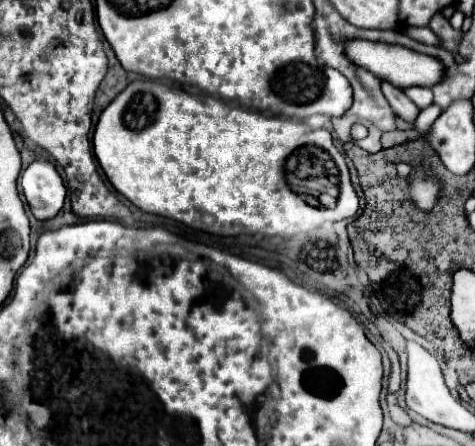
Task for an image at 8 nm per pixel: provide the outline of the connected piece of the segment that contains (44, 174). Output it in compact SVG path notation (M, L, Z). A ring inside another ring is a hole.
M36 160L24 170L22 190L34 218L38 220L54 218L64 206L66 186L56 168L46 160Z

